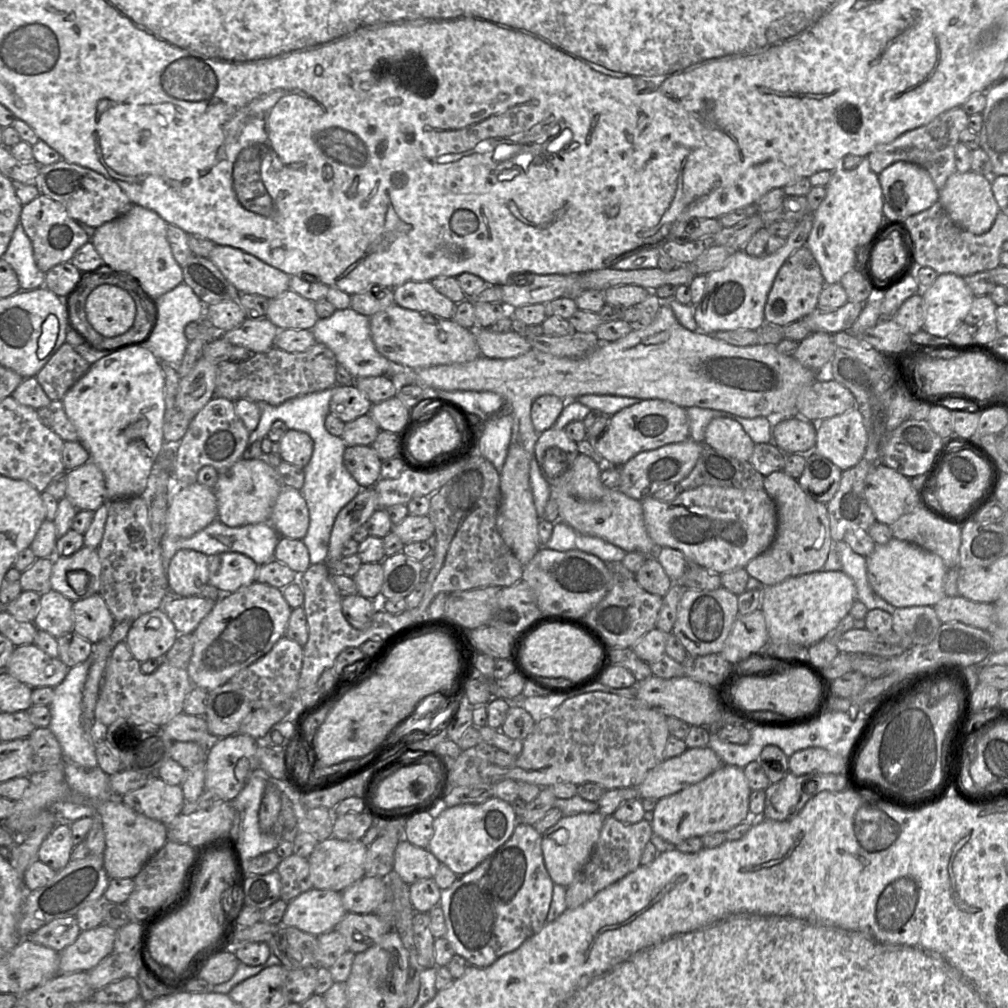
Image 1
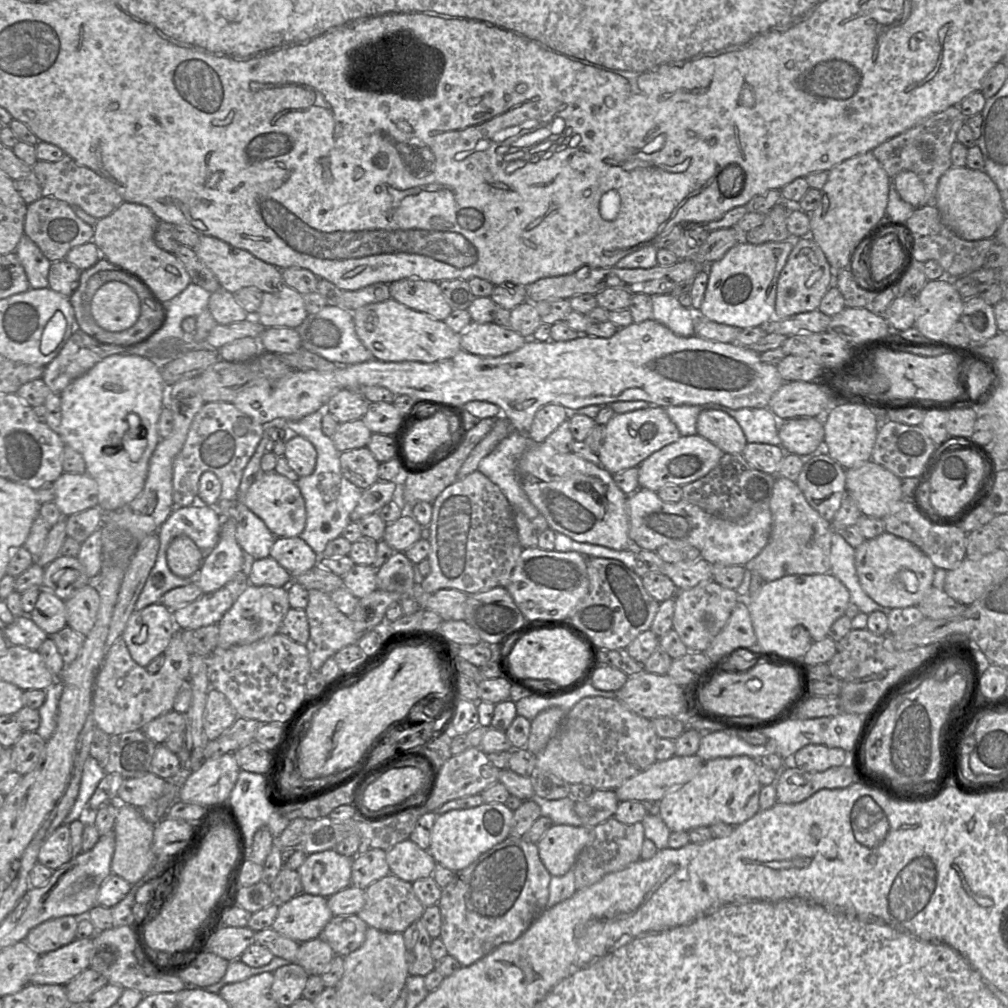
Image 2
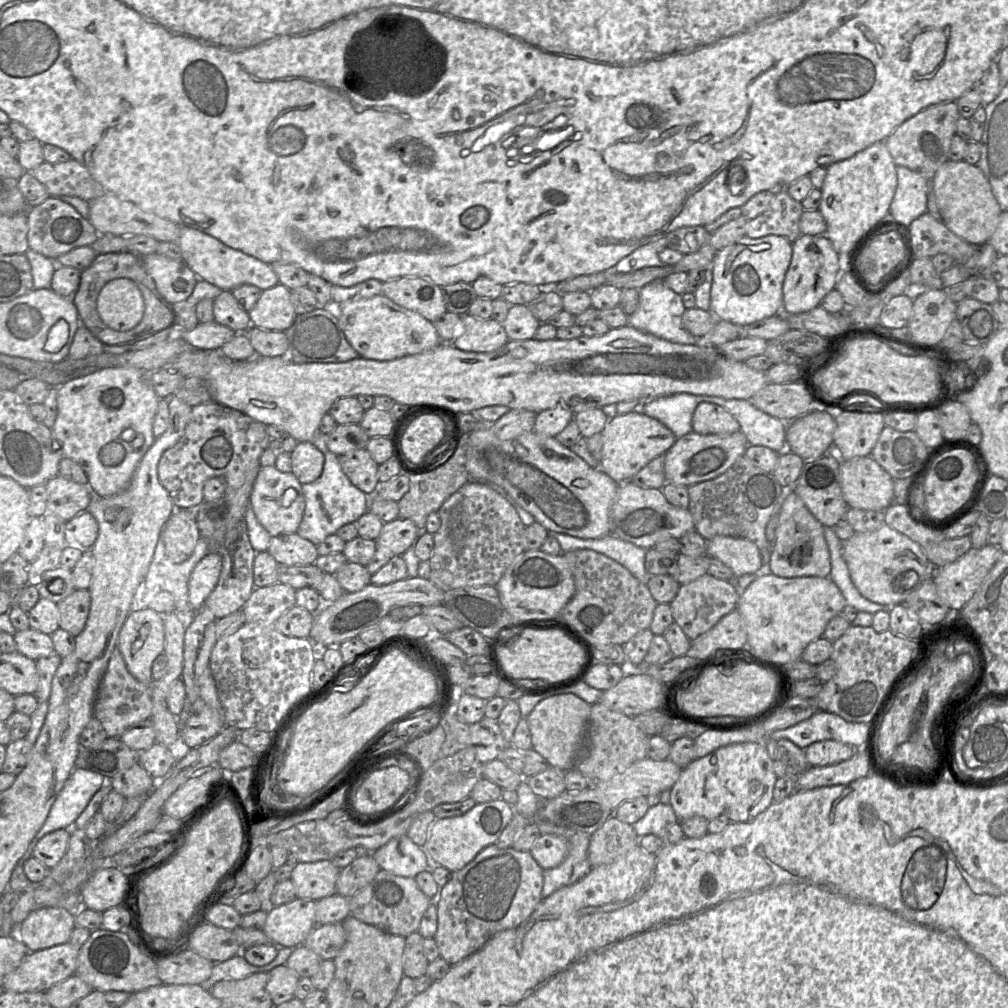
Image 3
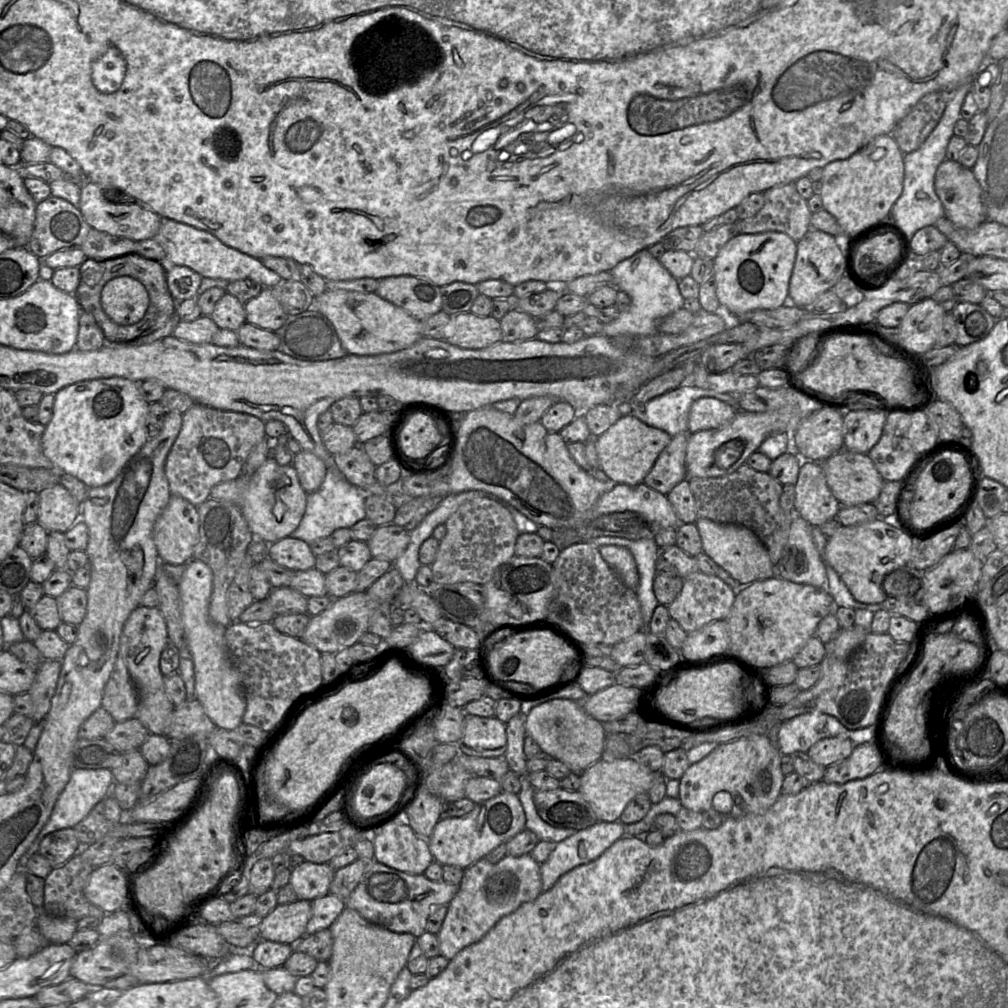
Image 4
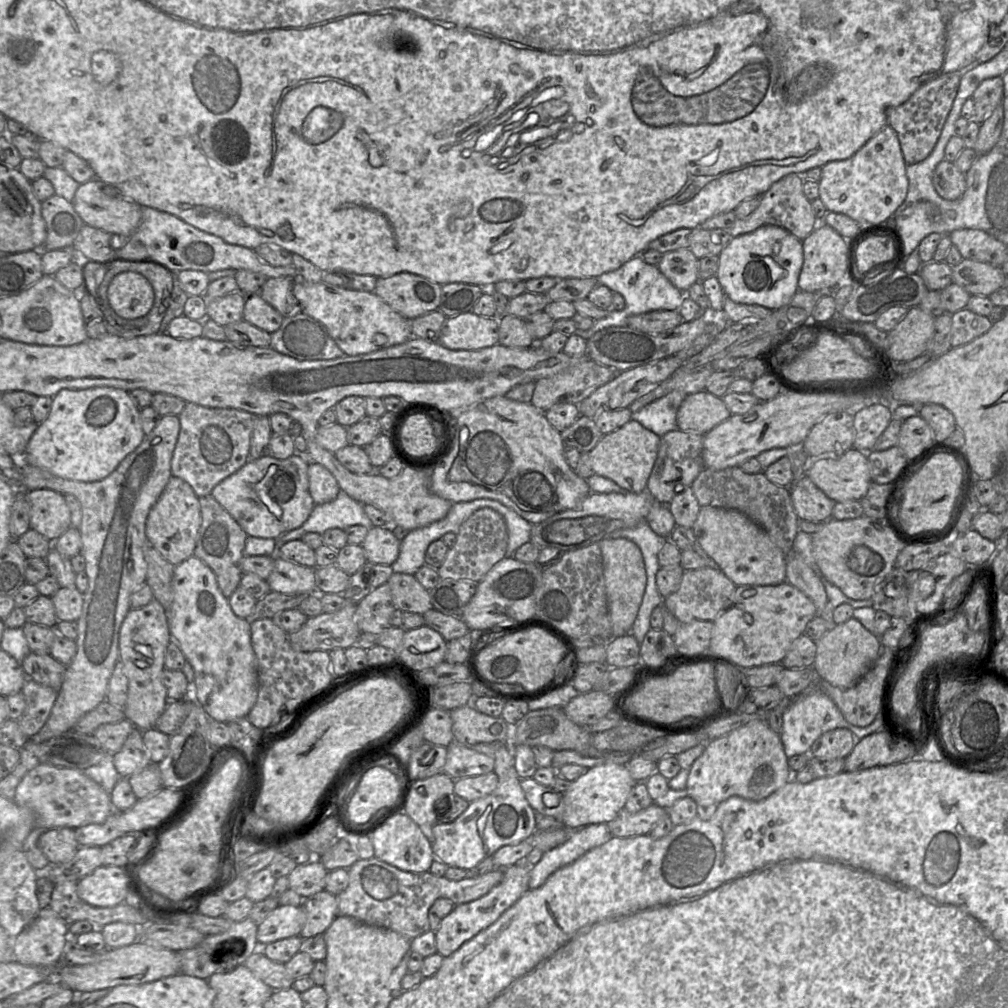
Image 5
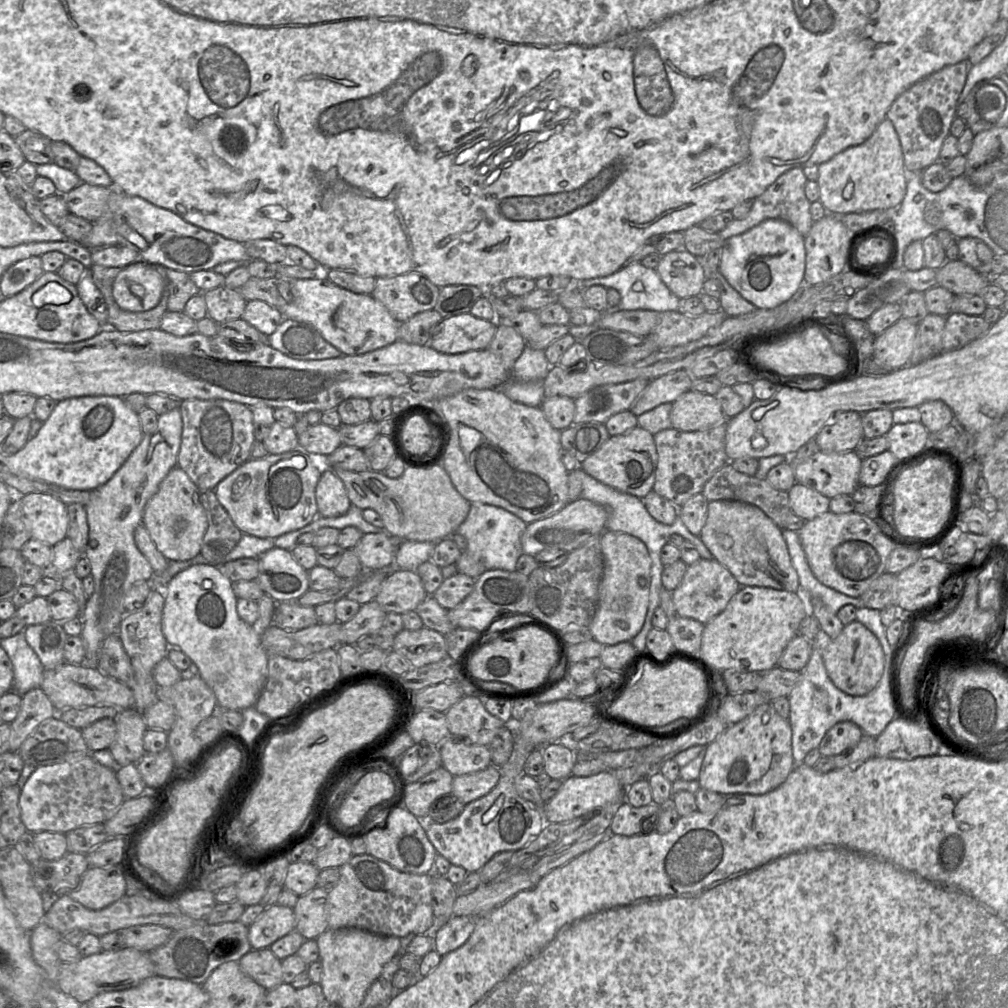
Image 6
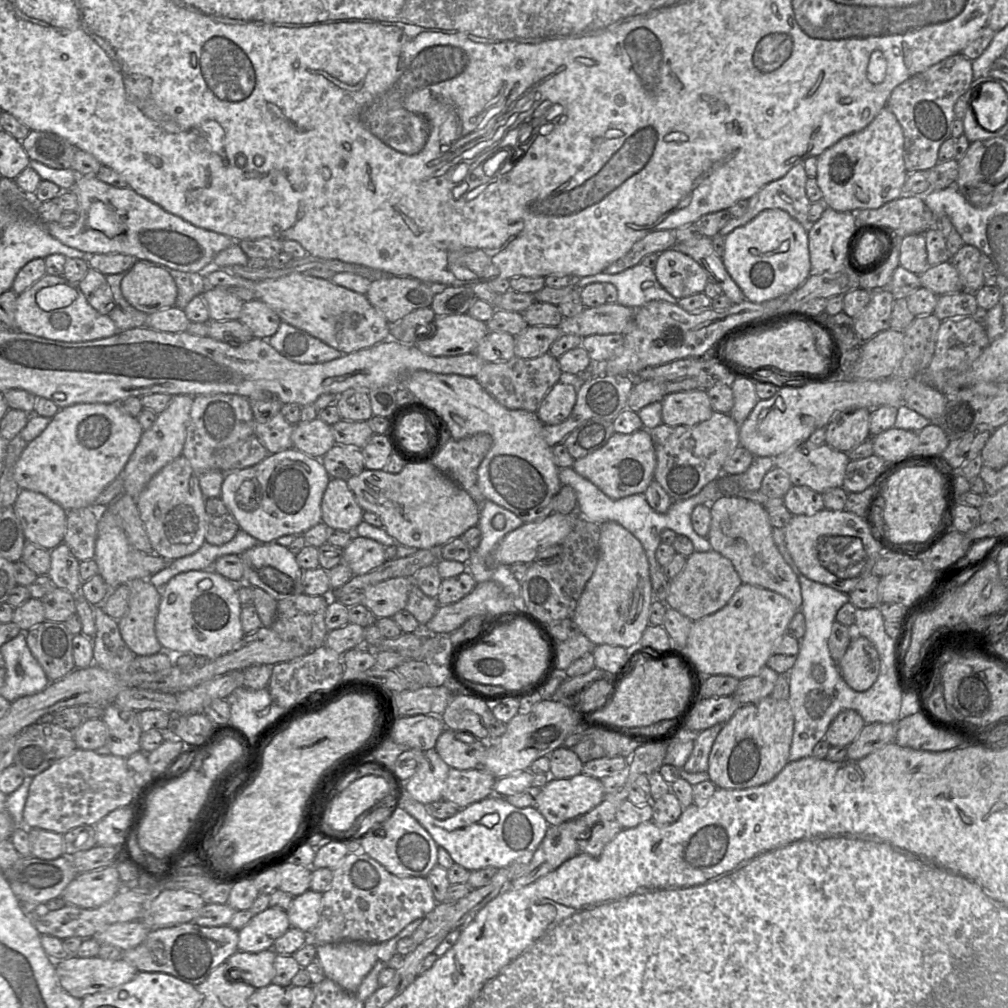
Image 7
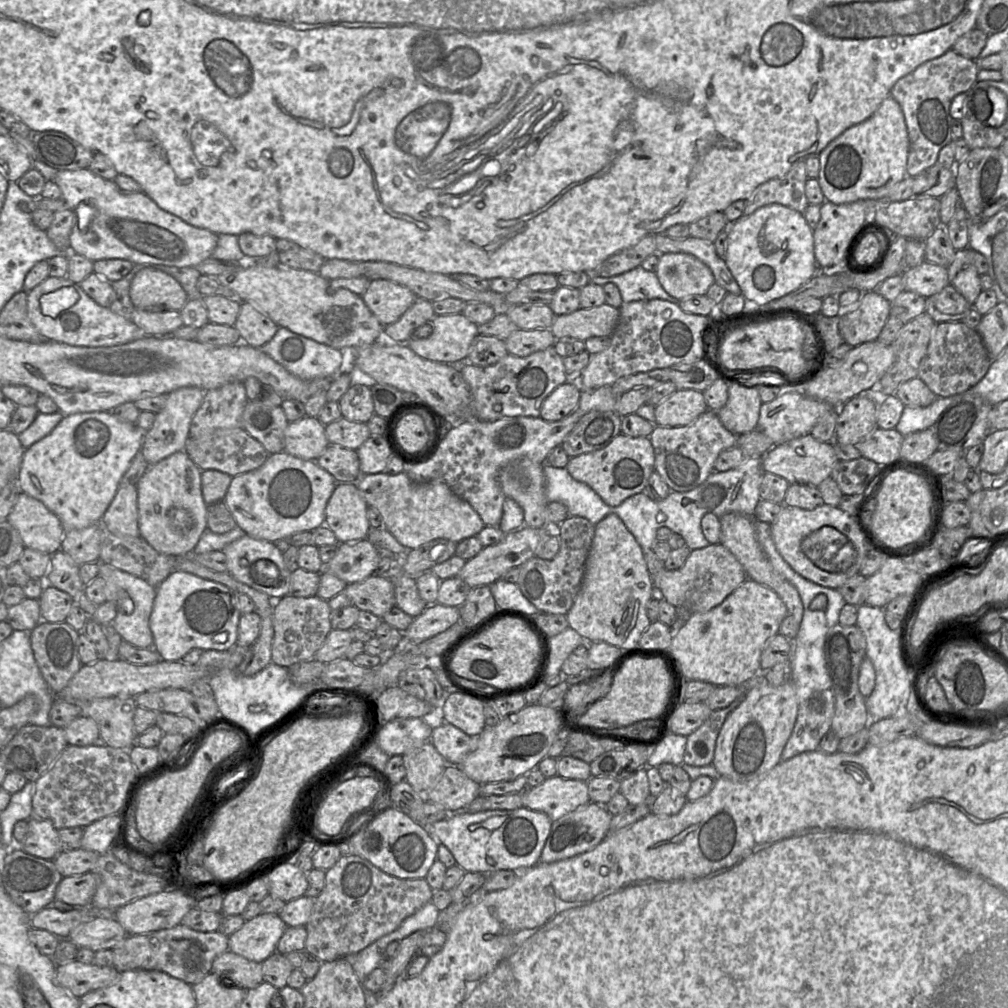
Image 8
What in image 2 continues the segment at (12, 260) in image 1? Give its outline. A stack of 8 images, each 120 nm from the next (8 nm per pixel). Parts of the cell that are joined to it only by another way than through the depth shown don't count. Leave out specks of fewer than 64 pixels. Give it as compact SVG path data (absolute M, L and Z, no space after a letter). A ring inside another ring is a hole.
M23 235L14 252L23 266L30 288L47 288L51 265L40 248L26 235Z

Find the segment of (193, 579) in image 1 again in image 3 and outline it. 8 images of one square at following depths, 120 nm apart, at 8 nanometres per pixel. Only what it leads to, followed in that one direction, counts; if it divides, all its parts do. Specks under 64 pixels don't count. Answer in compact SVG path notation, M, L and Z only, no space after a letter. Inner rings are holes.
M175 509L160 535L165 554L174 564L181 564L192 555L199 538L195 511L182 509Z

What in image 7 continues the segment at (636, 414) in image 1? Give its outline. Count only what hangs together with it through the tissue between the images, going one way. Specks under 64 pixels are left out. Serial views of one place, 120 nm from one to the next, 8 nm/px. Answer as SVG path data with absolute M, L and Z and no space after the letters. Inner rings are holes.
M642 428L631 434L613 433L607 443L591 454L574 461L572 468L611 499L644 494L654 480L655 449L649 430Z

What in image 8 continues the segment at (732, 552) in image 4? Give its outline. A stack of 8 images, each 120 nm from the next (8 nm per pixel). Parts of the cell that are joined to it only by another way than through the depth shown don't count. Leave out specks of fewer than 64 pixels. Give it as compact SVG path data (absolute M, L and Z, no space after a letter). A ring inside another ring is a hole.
M731 512L720 517L721 540L720 544L725 546L737 558L743 566L747 577L775 591L785 603L788 613L791 614L799 624L803 617L803 604L797 589L780 573L778 573L760 546L754 528L754 516L746 516Z

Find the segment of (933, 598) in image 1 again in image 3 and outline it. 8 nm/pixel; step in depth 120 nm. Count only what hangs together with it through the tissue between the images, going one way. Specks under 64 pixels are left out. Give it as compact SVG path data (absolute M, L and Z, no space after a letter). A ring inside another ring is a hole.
M886 524L876 531L855 533L843 542L842 555L858 592L867 600L885 606L903 603L923 582L933 579L936 568L916 542Z

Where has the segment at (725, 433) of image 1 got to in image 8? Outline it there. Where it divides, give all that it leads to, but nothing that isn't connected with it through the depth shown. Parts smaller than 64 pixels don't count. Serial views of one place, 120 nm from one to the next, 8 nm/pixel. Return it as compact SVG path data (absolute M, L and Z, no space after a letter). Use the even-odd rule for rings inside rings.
M679 389L654 408L655 426L683 427L708 410L704 395L694 389Z

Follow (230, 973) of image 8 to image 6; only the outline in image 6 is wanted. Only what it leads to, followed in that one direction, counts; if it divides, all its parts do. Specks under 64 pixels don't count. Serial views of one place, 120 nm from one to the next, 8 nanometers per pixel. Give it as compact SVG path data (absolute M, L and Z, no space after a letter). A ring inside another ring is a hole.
M269 948L252 949L238 963L244 973L266 990L283 983L281 960Z

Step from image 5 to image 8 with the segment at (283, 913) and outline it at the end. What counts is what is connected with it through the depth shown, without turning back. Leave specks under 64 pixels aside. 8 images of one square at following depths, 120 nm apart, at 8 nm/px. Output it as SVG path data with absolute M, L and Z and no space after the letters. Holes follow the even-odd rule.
M260 913L229 936L228 949L249 960L262 963L276 949L286 930L279 914Z

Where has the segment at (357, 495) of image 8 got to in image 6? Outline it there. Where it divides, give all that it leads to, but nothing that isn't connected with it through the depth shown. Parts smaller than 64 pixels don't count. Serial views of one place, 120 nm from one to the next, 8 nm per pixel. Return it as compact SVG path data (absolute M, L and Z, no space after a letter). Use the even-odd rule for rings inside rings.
M328 457L322 459L321 465L324 471L321 473L315 490L318 514L323 517L338 517L344 515L351 506L345 485L333 469L328 467Z

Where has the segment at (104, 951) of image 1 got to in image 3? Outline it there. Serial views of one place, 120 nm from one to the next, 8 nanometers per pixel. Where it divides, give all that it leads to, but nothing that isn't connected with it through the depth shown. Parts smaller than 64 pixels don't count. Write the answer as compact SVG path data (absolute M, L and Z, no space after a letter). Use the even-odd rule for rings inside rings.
M64 943L30 951L20 966L5 976L1 990L13 992L47 991L75 974L80 948Z

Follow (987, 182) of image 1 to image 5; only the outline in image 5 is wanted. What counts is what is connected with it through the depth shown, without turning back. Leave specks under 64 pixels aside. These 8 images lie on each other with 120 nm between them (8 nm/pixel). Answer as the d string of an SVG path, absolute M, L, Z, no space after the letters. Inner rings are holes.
M943 159L934 171L933 186L941 198L955 201L961 198L967 188L966 176L953 162Z

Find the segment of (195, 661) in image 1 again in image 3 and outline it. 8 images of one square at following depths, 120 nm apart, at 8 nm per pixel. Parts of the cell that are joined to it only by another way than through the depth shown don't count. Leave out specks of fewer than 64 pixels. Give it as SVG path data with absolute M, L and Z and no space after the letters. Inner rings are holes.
M279 582L255 588L241 609L246 623L274 625L286 611L296 606L295 594L295 589Z

